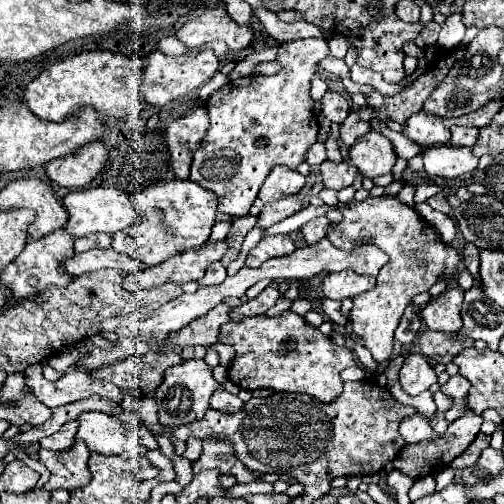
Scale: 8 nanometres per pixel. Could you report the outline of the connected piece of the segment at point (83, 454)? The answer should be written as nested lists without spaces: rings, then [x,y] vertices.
[[[76,438],[76,444],[64,452],[40,450],[40,462],[50,470],[50,480],[44,490],[76,490],[90,480],[88,472],[88,446]]]

